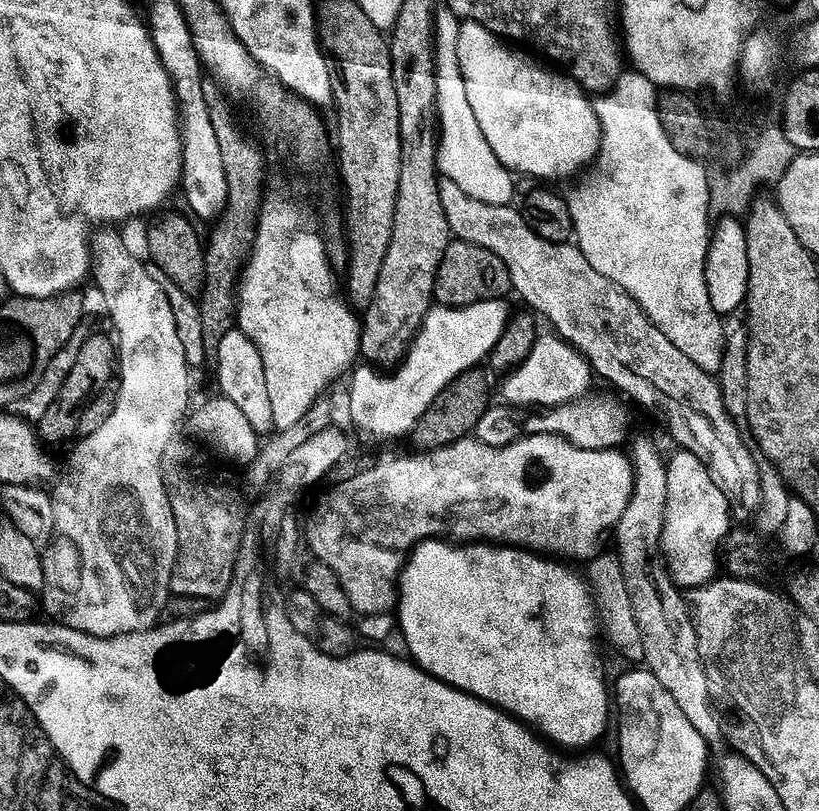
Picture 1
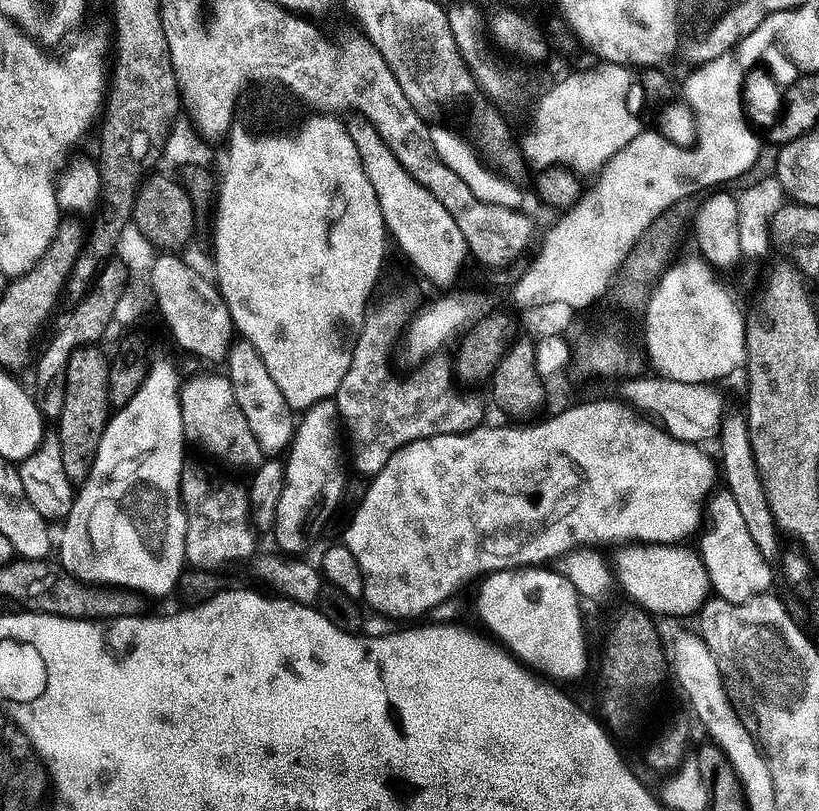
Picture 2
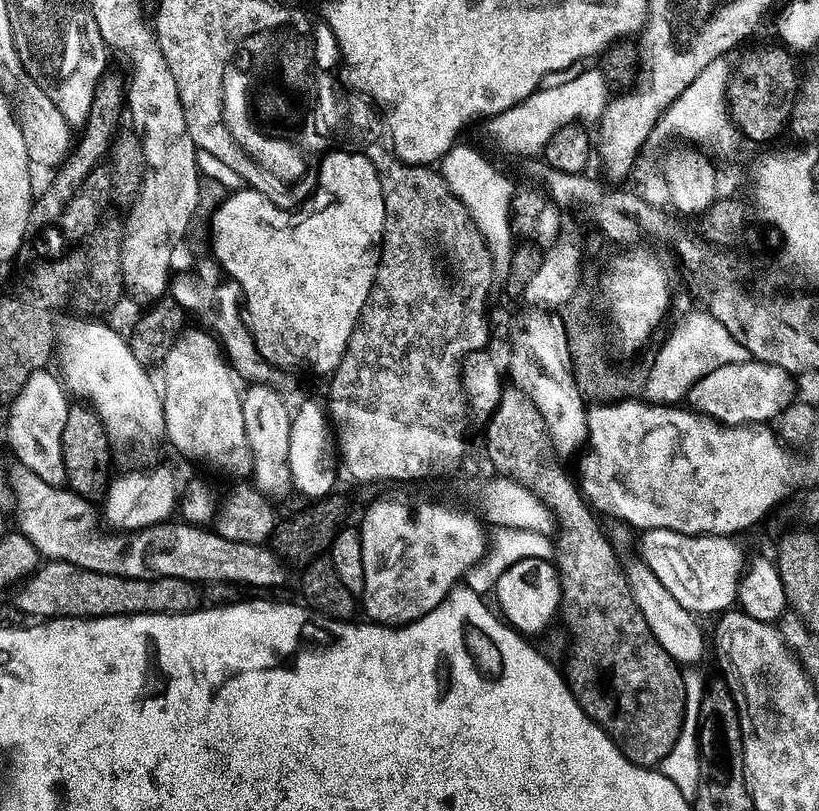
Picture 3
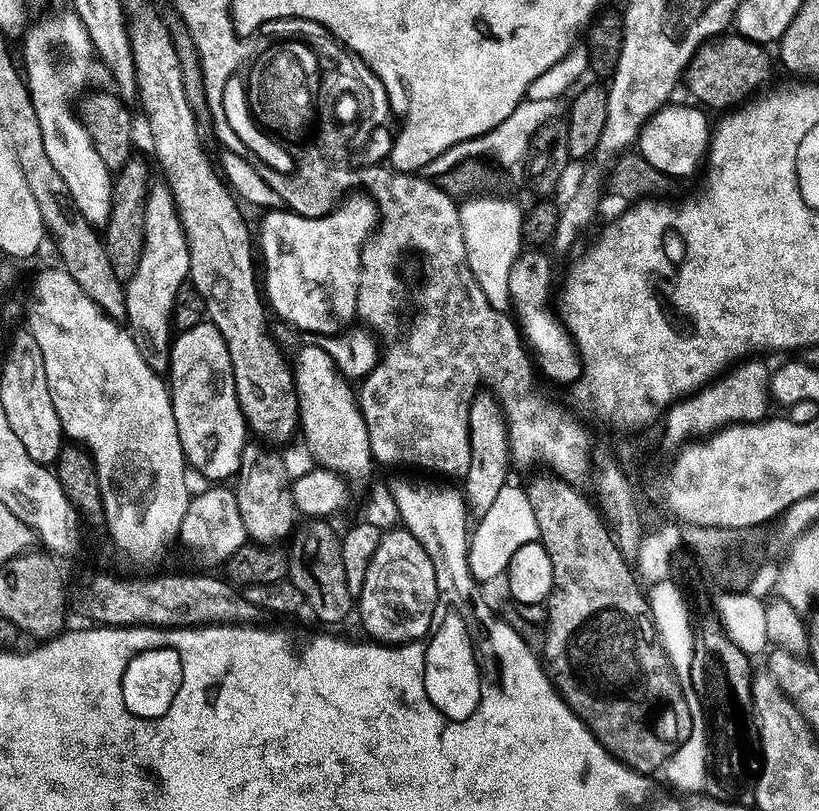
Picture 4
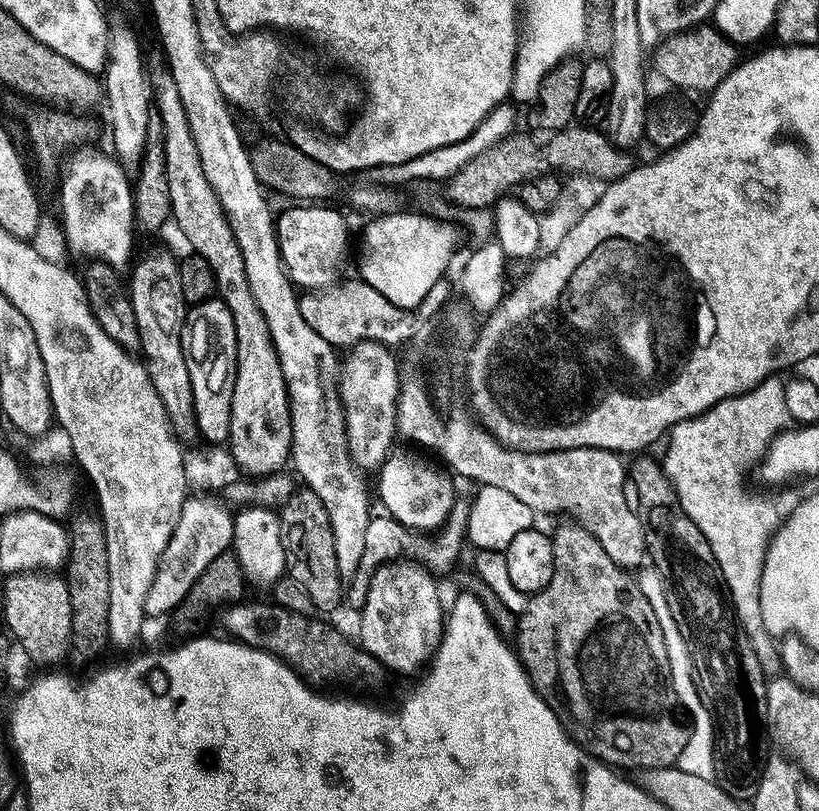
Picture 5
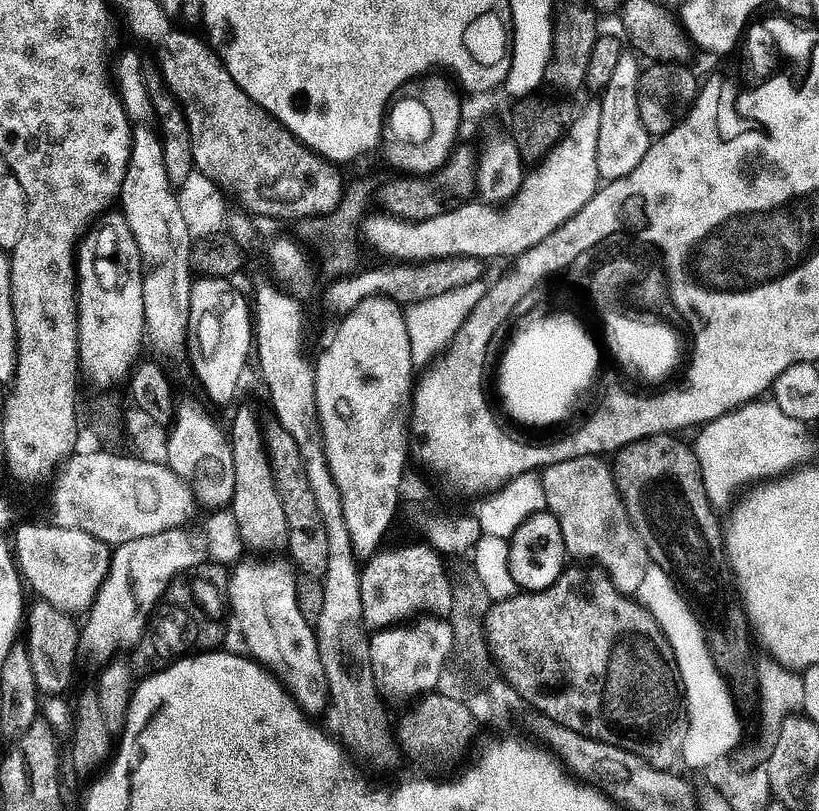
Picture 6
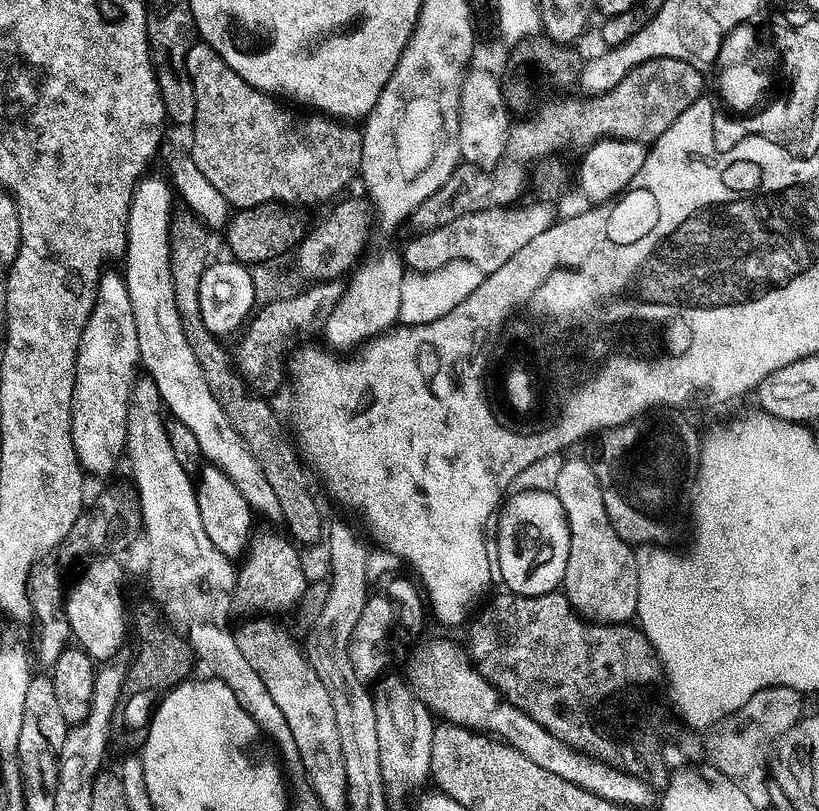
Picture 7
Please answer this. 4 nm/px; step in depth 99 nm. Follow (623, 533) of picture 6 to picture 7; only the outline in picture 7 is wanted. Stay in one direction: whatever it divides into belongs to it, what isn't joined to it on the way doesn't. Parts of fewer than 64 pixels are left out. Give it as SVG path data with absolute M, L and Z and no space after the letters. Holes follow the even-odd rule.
M572 460L559 469L555 491L560 497L572 530L570 562L566 566L562 591L573 608L589 622L631 623L636 617L643 577L635 547L617 534L600 499L597 473L584 460Z

